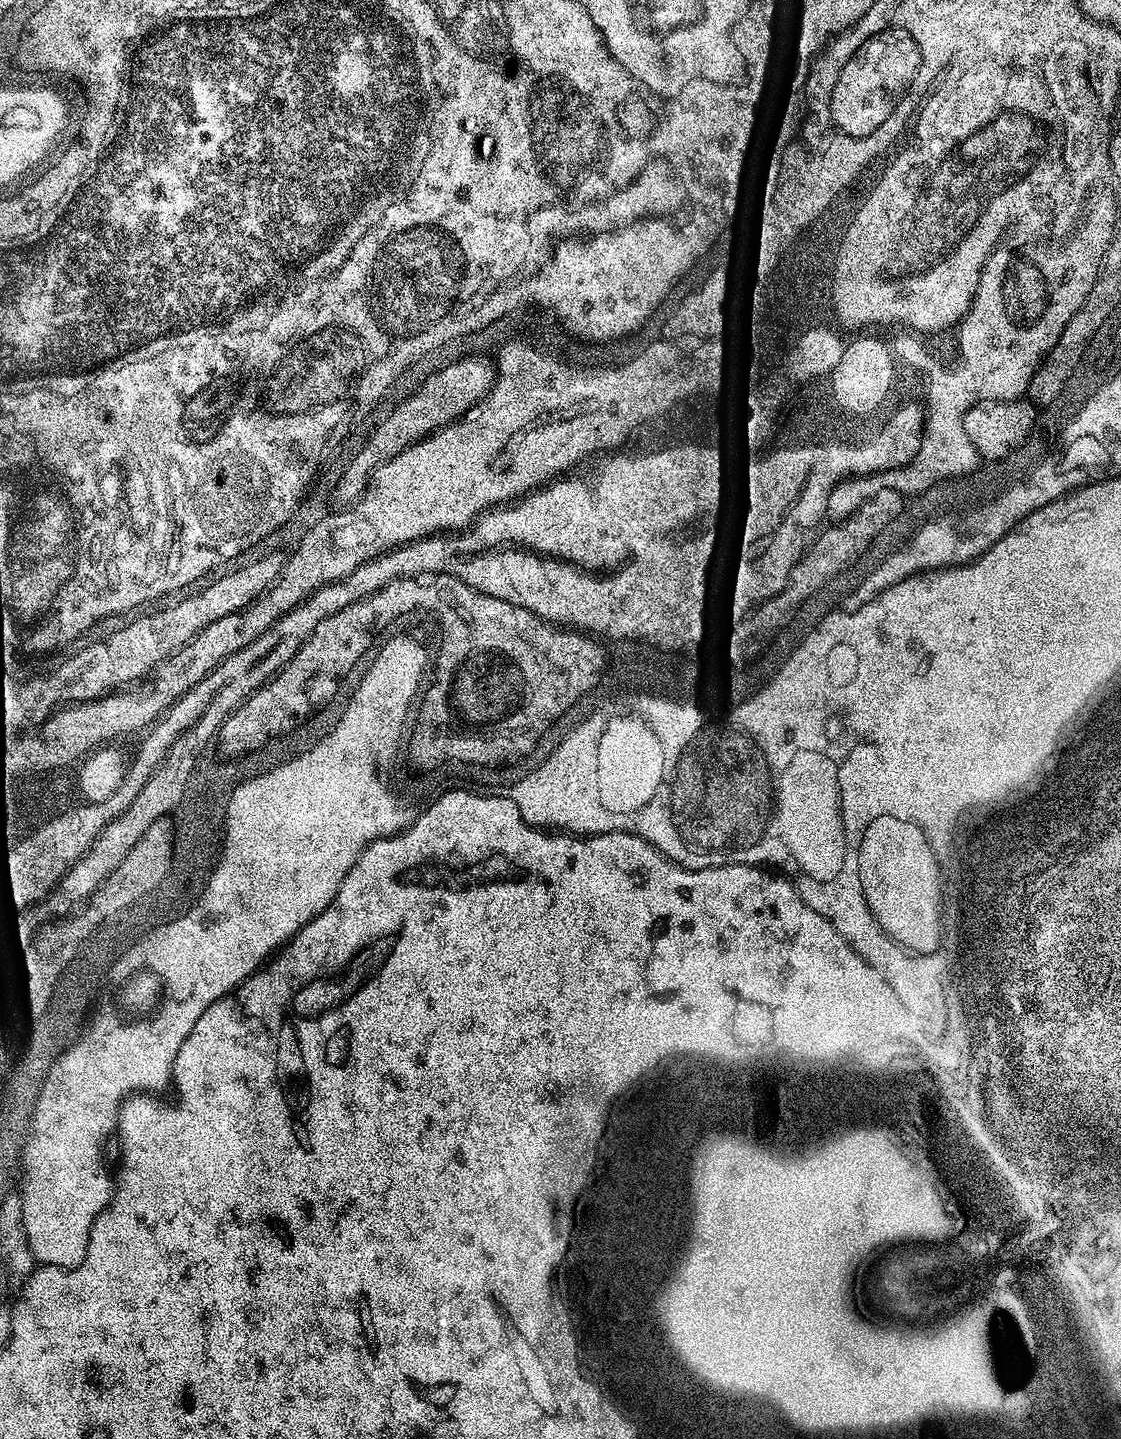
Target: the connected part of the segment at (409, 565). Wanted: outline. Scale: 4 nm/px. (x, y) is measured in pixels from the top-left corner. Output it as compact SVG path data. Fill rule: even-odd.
M466 530L457 531L455 534L425 536L422 540L401 543L399 548L391 548L389 552L362 562L362 566L350 570L350 574L346 574L340 580L330 582L311 592L301 604L294 606L285 616L278 617L265 632L258 638L254 638L254 646L260 646L260 650L252 652L252 649L247 647L245 652L250 654L253 660L262 656L264 652L268 652L278 642L290 644L294 640L294 648L296 648L300 640L308 640L314 634L314 630L332 614L345 610L346 606L354 606L354 602L362 602L362 598L373 596L385 585L395 580L403 580L405 576L421 576L433 572L446 572L450 576L456 576L458 556L474 554L474 546L476 546L476 538L472 538L471 534L470 538L466 538ZM454 552L456 552L456 558L454 558Z

